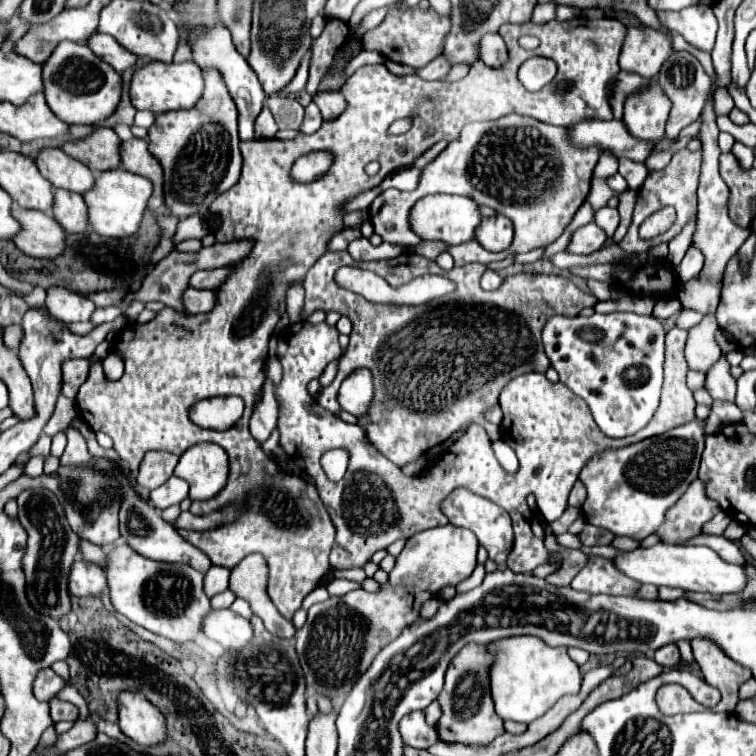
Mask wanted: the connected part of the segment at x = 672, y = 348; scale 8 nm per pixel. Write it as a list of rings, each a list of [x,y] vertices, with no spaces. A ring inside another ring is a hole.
[[[306,320],[290,324],[280,340],[278,340],[278,358],[284,366],[284,374],[282,380],[276,388],[276,400],[278,400],[278,432],[280,432],[280,446],[284,448],[284,452],[294,460],[294,464],[304,470],[306,474],[310,474],[316,482],[318,494],[332,518],[332,524],[336,528],[336,542],[334,548],[330,552],[330,566],[334,570],[348,570],[348,568],[362,568],[376,550],[388,548],[392,542],[400,540],[400,538],[410,538],[416,532],[428,530],[428,528],[436,528],[436,526],[444,526],[448,522],[442,522],[442,512],[440,512],[440,502],[442,498],[446,498],[454,488],[464,486],[472,492],[476,492],[478,496],[486,496],[488,500],[492,500],[494,504],[502,506],[510,516],[512,516],[512,528],[514,528],[514,546],[506,558],[506,566],[514,572],[532,572],[536,566],[544,564],[548,560],[548,550],[544,548],[544,530],[540,526],[540,522],[534,522],[534,514],[530,512],[526,498],[528,494],[536,496],[538,502],[538,510],[540,514],[546,518],[546,522],[554,522],[556,518],[562,516],[562,512],[566,510],[568,504],[568,494],[570,488],[574,486],[574,482],[578,480],[578,474],[582,470],[582,466],[588,462],[590,456],[606,450],[606,448],[622,448],[628,444],[634,444],[638,440],[656,436],[656,434],[664,434],[676,426],[682,426],[690,420],[694,420],[694,396],[692,392],[686,392],[686,358],[684,358],[684,344],[686,344],[686,330],[680,328],[672,328],[666,334],[666,364],[664,364],[664,386],[662,386],[662,400],[660,406],[656,410],[656,414],[652,416],[650,424],[640,430],[638,434],[630,436],[630,438],[608,438],[606,434],[602,434],[602,430],[598,430],[588,404],[578,398],[570,388],[566,388],[564,384],[552,384],[544,374],[540,372],[530,372],[530,374],[522,374],[518,378],[514,378],[514,382],[508,382],[500,394],[500,404],[504,410],[504,420],[502,424],[508,424],[506,432],[504,432],[504,440],[510,444],[510,448],[514,448],[516,456],[518,456],[518,470],[516,474],[508,474],[496,460],[494,450],[492,450],[492,442],[488,438],[488,434],[484,432],[482,426],[470,426],[470,430],[456,440],[450,450],[446,452],[446,456],[442,460],[438,460],[438,464],[432,468],[430,476],[414,476],[414,478],[406,478],[402,474],[402,470],[398,466],[394,466],[388,458],[384,458],[382,454],[378,454],[378,450],[374,450],[374,446],[370,446],[366,432],[358,426],[358,424],[346,424],[344,420],[340,420],[338,416],[334,416],[332,412],[324,410],[322,406],[316,404],[314,398],[306,392],[306,386],[310,380],[320,378],[322,372],[326,370],[326,366],[332,360],[338,360],[342,354],[342,348],[338,344],[338,330],[326,322],[320,324],[310,324]],[[332,448],[342,448],[348,452],[350,462],[348,462],[348,470],[344,474],[344,478],[340,482],[330,482],[328,476],[324,474],[322,466],[320,466],[320,456],[324,454],[324,450],[332,450]]]

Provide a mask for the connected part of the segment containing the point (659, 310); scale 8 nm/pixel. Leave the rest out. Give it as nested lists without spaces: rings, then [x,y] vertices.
[[[672,296],[672,298],[658,298],[652,316],[656,316],[658,320],[664,320],[664,318],[674,316],[680,308],[682,308],[682,304],[680,304],[680,300],[676,296]]]

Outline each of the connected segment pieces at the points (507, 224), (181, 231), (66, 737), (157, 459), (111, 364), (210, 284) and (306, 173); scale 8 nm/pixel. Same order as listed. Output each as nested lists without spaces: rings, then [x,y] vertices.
[[[496,214],[490,218],[482,218],[482,222],[478,224],[478,230],[474,232],[474,238],[490,252],[502,252],[510,246],[512,238],[514,238],[514,230],[512,230],[512,222],[510,218]]]
[[[190,216],[190,218],[184,218],[178,222],[176,234],[174,234],[174,244],[182,242],[184,238],[202,238],[206,234],[210,234],[208,224],[200,216]]]
[[[90,718],[78,720],[78,722],[74,722],[74,726],[66,734],[58,736],[56,746],[58,746],[58,750],[68,752],[68,750],[74,750],[82,744],[92,742],[96,738],[96,734],[98,734],[98,728],[96,728],[94,720],[90,720]]]
[[[148,452],[140,464],[138,484],[146,490],[154,490],[156,486],[162,486],[172,476],[176,462],[178,462],[178,456],[174,454]]]
[[[110,352],[108,358],[104,360],[104,370],[106,370],[106,376],[108,378],[120,378],[122,372],[124,372],[124,362],[122,358],[116,354],[116,352]]]
[[[214,268],[214,270],[200,270],[196,274],[190,276],[190,286],[194,288],[218,288],[226,278],[228,278],[230,270],[228,268]]]
[[[328,150],[308,152],[294,162],[290,176],[294,182],[312,182],[312,180],[324,176],[328,172],[328,168],[332,166],[332,162],[334,162],[334,154]]]

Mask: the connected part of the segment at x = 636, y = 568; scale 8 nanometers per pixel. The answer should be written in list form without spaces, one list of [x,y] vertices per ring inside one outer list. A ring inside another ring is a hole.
[[[660,542],[650,548],[634,548],[630,552],[622,552],[612,562],[628,578],[634,578],[642,584],[654,584],[654,586],[670,586],[670,588],[710,592],[710,594],[728,594],[728,592],[740,592],[740,588],[744,588],[746,584],[746,574],[742,566],[724,562],[714,550],[706,546],[670,546]]]

